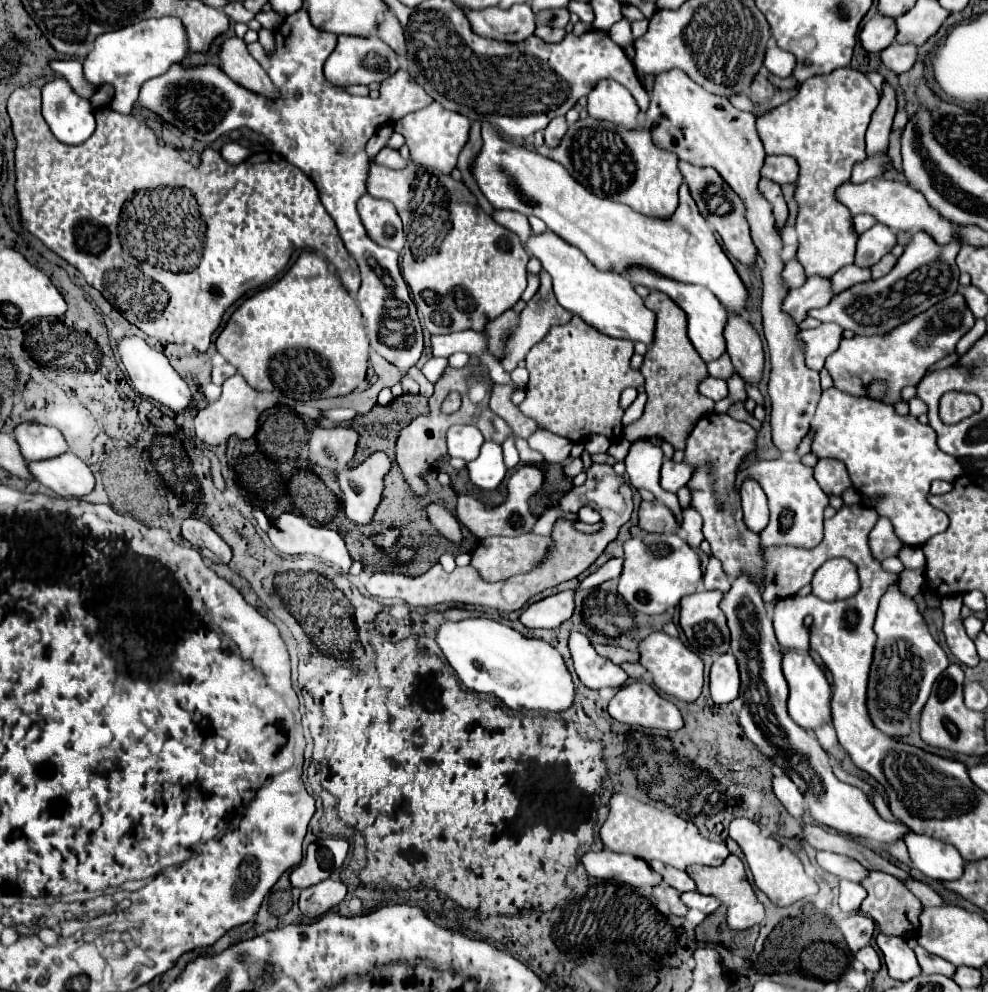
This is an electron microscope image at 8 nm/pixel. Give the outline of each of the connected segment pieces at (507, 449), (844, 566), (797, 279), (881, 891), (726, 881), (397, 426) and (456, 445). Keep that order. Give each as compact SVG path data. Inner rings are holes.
M508 437L504 443L502 443L502 449L504 449L504 461L506 461L506 467L516 467L518 465L518 451L514 447L514 437Z
M848 559L826 561L812 579L812 593L822 601L852 597L860 589L856 567Z
M792 259L790 263L786 263L786 267L782 271L782 281L784 281L784 287L786 289L796 289L796 287L804 285L806 277L804 277L802 265L796 259Z
M868 871L868 877L862 879L860 885L868 891L866 901L862 901L860 913L874 919L878 929L886 935L898 935L898 937L904 937L906 941L916 937L916 931L920 927L920 915L922 915L924 907L922 907L920 899L914 893L910 893L910 889L906 889L898 879L886 875L886 873L880 873L880 871Z
M730 855L720 867L704 867L704 865L690 865L686 869L686 873L696 881L696 887L700 893L704 895L712 895L716 899L720 899L726 907L728 907L728 927L742 931L742 929L750 929L758 923L762 923L764 919L764 907L762 903L756 899L752 885L746 879L746 871L742 861L736 855Z
M402 395L398 399L394 399L390 405L382 407L382 405L374 405L370 409L370 413L360 415L348 423L342 423L346 427L352 427L354 431L358 431L360 441L358 441L358 449L354 455L354 463L362 463L366 457L370 457L374 451L394 451L394 443L398 439L398 433L402 431L402 427L410 425L414 421L414 417L418 415L426 415L428 413L428 399L422 395Z
M454 425L448 429L446 443L448 443L450 457L460 457L464 461L472 461L478 457L484 437L472 425Z

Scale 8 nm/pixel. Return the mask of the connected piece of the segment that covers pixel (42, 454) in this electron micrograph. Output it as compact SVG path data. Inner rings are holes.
M22 423L16 427L16 439L26 461L34 459L52 459L68 451L64 435L56 427Z

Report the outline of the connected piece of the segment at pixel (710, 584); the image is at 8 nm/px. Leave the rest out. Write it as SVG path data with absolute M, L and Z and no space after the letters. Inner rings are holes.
M710 557L710 563L704 573L704 585L706 585L706 589L718 589L722 593L726 593L730 589L730 579L724 573L724 569L716 557Z

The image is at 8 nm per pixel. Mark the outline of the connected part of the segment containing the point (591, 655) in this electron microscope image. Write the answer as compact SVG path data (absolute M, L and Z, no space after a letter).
M570 631L568 649L574 661L576 675L588 689L622 687L628 681L624 669L620 665L614 665L610 659L600 657L584 633Z

